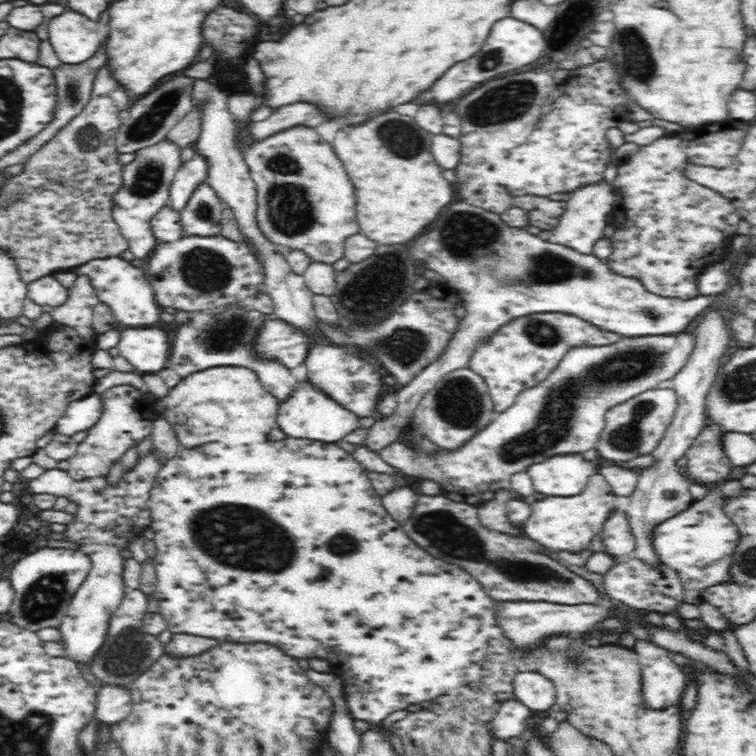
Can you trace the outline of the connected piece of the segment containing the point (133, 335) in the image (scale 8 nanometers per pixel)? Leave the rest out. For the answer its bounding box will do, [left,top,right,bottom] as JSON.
[118,328,169,373]

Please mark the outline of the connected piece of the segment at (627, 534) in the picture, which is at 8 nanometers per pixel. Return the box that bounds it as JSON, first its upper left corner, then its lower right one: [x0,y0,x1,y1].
[601,511,636,559]

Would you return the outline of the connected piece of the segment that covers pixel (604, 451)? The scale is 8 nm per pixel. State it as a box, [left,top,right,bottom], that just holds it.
[597,385,677,462]

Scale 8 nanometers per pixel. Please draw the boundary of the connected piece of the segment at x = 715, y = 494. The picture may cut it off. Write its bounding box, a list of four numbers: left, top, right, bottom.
[652,488,738,605]

